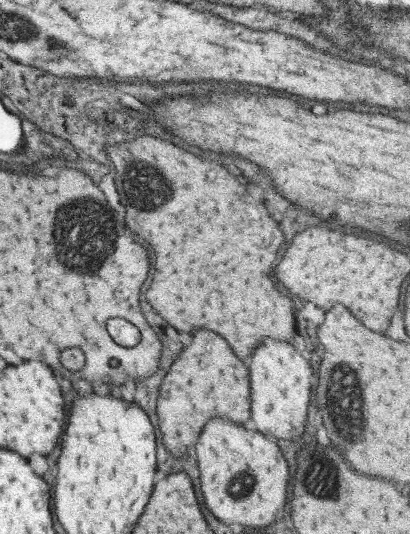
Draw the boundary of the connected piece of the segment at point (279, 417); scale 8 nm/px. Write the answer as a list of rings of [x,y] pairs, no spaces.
[[[265,340],[251,356],[251,418],[255,430],[281,440],[297,440],[305,432],[313,370],[307,359],[287,342]]]

